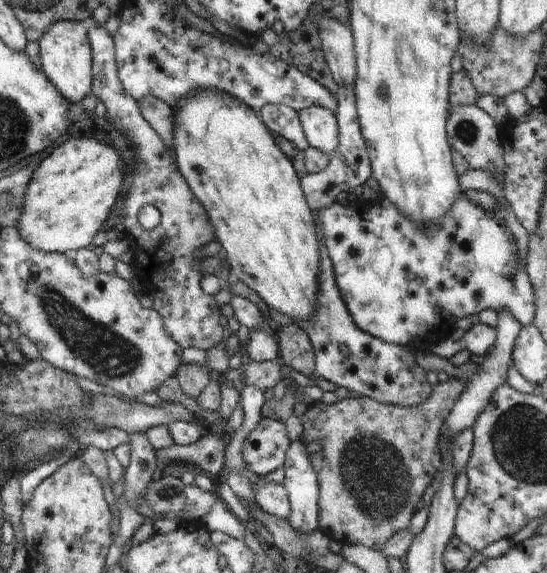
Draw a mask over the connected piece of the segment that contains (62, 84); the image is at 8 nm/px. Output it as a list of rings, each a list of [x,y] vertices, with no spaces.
[[[56,21],[41,34],[37,41],[43,73],[52,81],[54,88],[71,104],[80,103],[91,93],[92,49],[86,23],[78,21]]]

